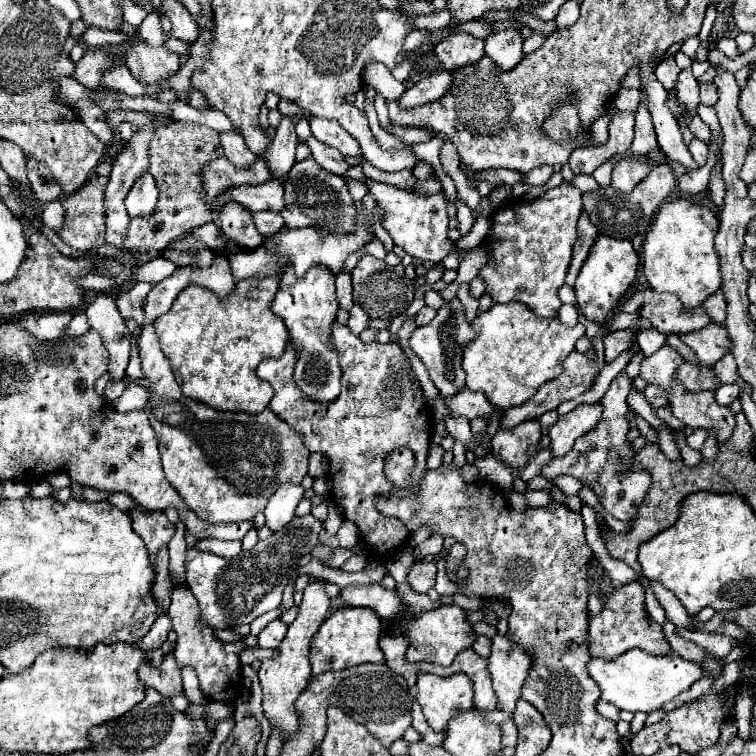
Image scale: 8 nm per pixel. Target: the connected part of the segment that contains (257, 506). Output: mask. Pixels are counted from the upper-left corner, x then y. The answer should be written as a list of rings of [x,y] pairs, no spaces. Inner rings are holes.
[[[148,323],[142,327],[140,357],[142,357],[144,377],[152,381],[152,385],[150,385],[152,395],[150,395],[144,411],[158,437],[158,447],[160,447],[166,479],[172,483],[172,487],[184,499],[188,509],[192,509],[202,521],[232,523],[232,521],[252,519],[256,513],[264,511],[268,499],[280,485],[284,485],[284,483],[300,485],[302,483],[304,475],[308,473],[310,451],[302,445],[300,435],[286,421],[276,417],[270,409],[264,409],[258,415],[226,413],[226,411],[210,409],[204,403],[184,397],[180,391],[180,385],[176,383],[176,379],[172,375],[168,359],[160,351],[154,323]]]

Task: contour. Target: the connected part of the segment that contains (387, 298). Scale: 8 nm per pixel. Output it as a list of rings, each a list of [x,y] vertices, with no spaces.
[[[364,255],[352,271],[352,285],[354,285],[354,303],[358,303],[372,319],[378,317],[396,317],[414,299],[414,287],[410,287],[410,279],[404,273],[404,265],[388,267],[382,259],[372,255]]]

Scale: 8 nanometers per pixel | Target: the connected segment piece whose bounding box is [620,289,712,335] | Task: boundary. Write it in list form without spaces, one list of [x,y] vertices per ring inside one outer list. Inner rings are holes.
[[[646,289],[630,295],[622,303],[620,311],[646,317],[664,335],[694,333],[704,329],[712,321],[702,305],[690,309],[684,307],[672,293],[658,293],[654,289]]]

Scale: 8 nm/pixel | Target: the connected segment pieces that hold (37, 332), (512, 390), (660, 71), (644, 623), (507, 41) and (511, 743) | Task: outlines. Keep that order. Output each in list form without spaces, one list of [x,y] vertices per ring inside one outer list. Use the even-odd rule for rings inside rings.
[[[46,311],[46,313],[28,313],[20,319],[20,323],[40,341],[58,339],[64,335],[68,323],[76,311]]]
[[[520,301],[496,303],[488,311],[478,313],[476,329],[480,329],[480,337],[464,349],[466,387],[482,391],[488,401],[500,409],[526,403],[542,383],[556,379],[562,373],[560,363],[570,351],[574,351],[576,339],[586,333],[582,323],[566,327],[558,317],[540,319]]]
[[[666,57],[666,59],[660,61],[660,65],[656,67],[654,73],[656,73],[656,79],[664,85],[664,89],[666,89],[666,91],[672,91],[672,89],[674,89],[674,83],[676,83],[676,79],[678,79],[680,69],[678,69],[674,57]]]
[[[602,575],[600,591],[604,597],[602,611],[598,615],[590,615],[588,619],[588,649],[592,657],[614,659],[632,647],[640,647],[650,655],[666,655],[670,645],[662,633],[662,627],[654,623],[644,607],[644,589],[638,581],[614,587],[612,581]]]
[[[504,29],[486,37],[486,55],[504,71],[512,69],[522,57],[522,37],[516,29]]]
[[[506,721],[502,723],[502,745],[504,747],[516,747],[518,743],[518,731],[516,731],[516,725],[514,721]]]

